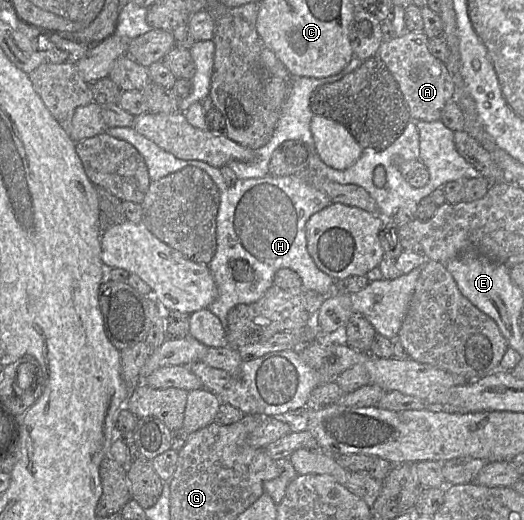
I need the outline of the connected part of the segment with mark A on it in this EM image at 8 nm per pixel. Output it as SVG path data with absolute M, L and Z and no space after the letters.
M406 31L391 40L384 40L378 56L390 70L408 104L414 120L440 120L444 106L456 97L456 88L445 63L434 57L424 31Z

